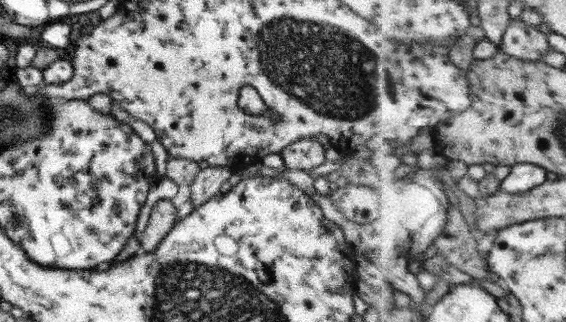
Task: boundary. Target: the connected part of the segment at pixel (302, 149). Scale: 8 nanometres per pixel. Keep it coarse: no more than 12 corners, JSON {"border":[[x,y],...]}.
{"border":[[316,139],[280,150],[284,169],[308,172],[325,163]]}

